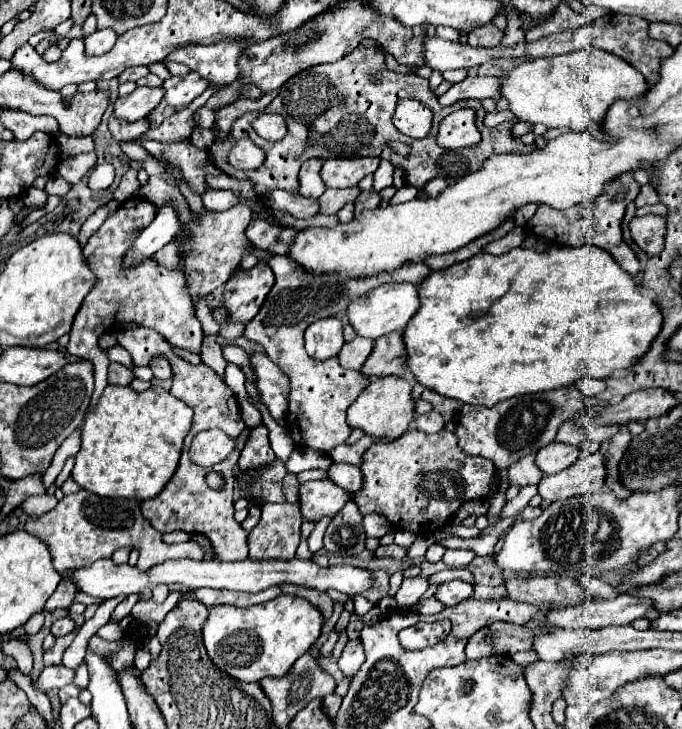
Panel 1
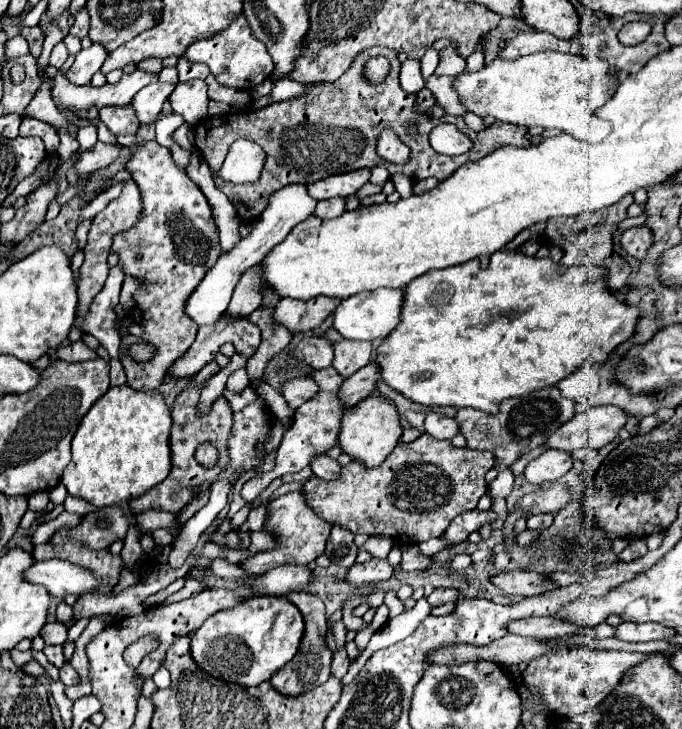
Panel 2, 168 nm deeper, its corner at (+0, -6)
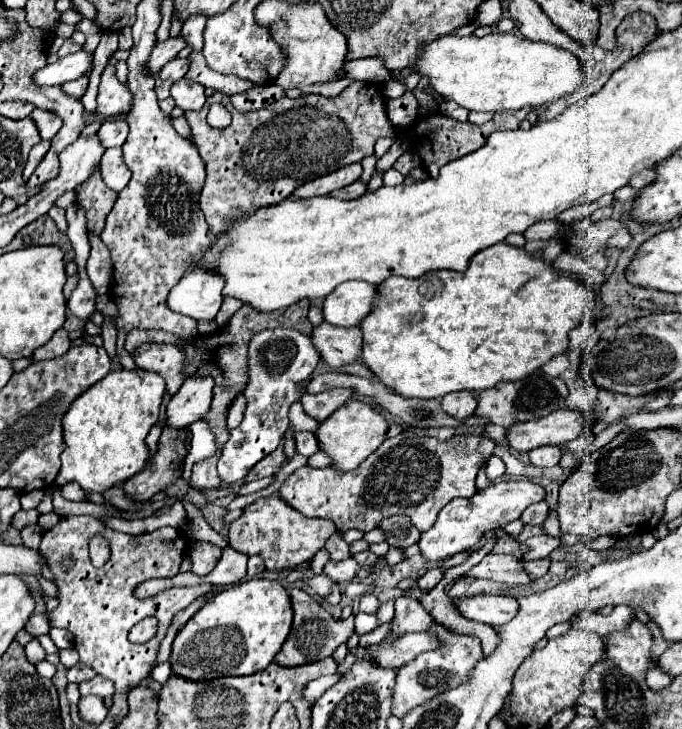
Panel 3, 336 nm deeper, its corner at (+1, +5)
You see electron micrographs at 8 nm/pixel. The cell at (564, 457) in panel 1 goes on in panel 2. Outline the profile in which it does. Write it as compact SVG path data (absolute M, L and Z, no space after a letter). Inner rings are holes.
M546 450L538 458L530 460L524 476L532 484L542 482L556 482L560 476L564 476L572 468L572 456L568 452L560 450Z

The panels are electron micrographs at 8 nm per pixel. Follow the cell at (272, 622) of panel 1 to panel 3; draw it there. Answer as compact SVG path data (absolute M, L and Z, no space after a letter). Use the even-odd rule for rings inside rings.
M275 579L241 581L199 609L177 633L171 669L181 677L211 679L221 675L253 675L263 671L281 651L293 625L293 607L287 589Z

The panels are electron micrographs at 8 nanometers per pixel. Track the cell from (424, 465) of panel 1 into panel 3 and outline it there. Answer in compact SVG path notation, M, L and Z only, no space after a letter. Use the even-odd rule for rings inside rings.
M403 431L397 437L385 439L355 471L341 473L333 465L321 469L305 465L297 469L287 477L283 489L279 489L279 497L307 517L333 521L339 531L371 531L383 519L403 513L419 531L427 531L451 499L473 497L477 493L475 477L493 451L495 441L487 437L455 435L447 441L437 441L435 437Z

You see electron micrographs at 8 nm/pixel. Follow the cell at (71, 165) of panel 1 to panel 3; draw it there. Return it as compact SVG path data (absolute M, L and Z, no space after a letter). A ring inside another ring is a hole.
M113 121L113 123L103 123L97 137L103 147L121 147L127 141L129 125L127 121Z

